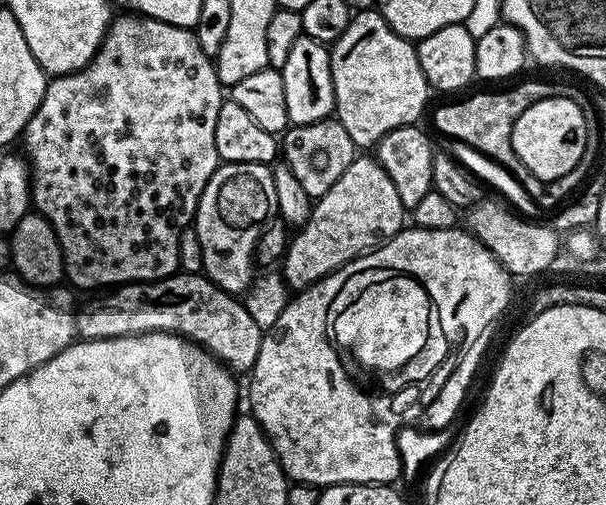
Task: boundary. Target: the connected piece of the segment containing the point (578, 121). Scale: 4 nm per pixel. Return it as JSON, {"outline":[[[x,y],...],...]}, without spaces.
{"outline":[[[548,97],[528,105],[520,117],[516,117],[516,125],[512,125],[512,149],[516,157],[520,157],[523,168],[533,178],[543,183],[553,184],[564,173],[575,170],[578,162],[586,155],[588,144],[584,133],[584,113],[580,113],[580,105],[574,99],[564,97]]]}

